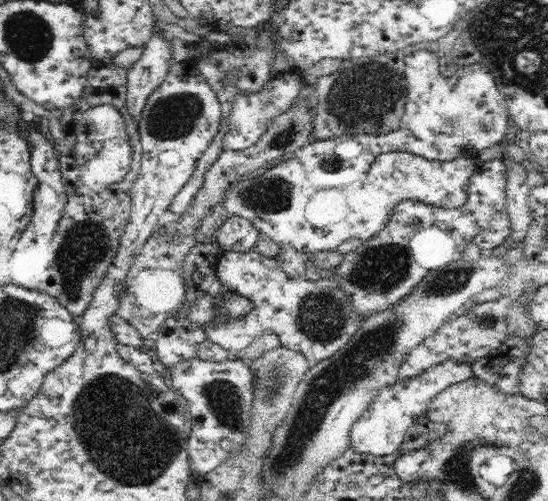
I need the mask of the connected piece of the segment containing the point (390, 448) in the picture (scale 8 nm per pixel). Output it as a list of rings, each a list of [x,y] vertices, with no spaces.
[[[431,367],[409,380],[399,378],[393,384],[381,388],[371,400],[366,414],[352,426],[352,445],[359,452],[373,456],[389,456],[397,452],[405,444],[406,434],[415,417],[423,413],[423,410],[428,410],[427,402],[443,390],[446,390],[445,378],[431,378]]]

